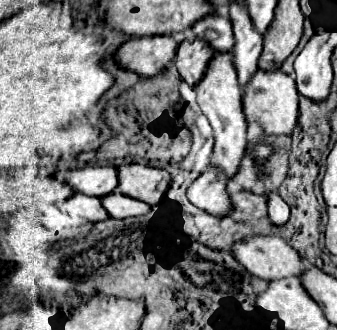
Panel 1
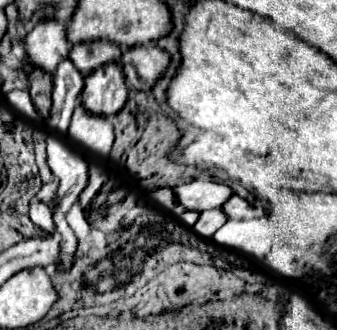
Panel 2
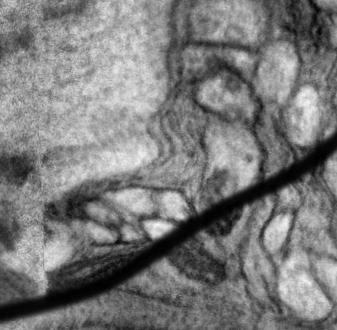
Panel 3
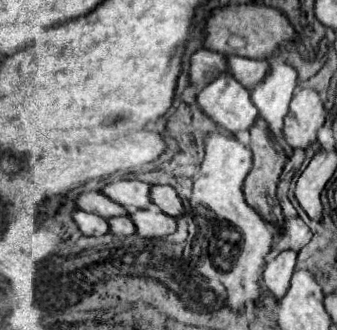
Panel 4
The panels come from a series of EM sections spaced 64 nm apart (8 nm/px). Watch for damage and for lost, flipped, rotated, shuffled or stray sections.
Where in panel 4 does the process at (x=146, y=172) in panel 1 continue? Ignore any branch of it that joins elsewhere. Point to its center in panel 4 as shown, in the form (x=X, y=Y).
(x=165, y=197)

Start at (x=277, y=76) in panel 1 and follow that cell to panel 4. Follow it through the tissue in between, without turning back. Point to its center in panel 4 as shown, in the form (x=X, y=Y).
(x=307, y=111)

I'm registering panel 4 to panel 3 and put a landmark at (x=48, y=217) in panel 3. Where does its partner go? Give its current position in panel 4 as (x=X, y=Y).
(x=38, y=210)

